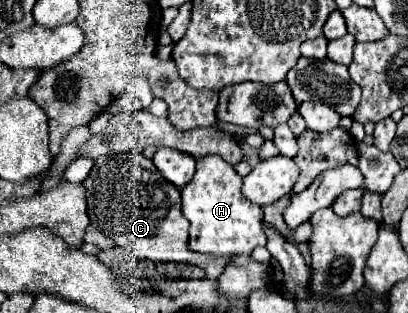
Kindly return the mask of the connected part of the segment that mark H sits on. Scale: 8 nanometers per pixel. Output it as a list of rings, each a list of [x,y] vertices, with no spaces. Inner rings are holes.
[[[208,154],[196,160],[196,174],[182,188],[182,214],[190,222],[190,248],[194,252],[234,256],[252,254],[256,246],[266,246],[262,208],[244,198],[240,188],[242,176],[220,156]]]

